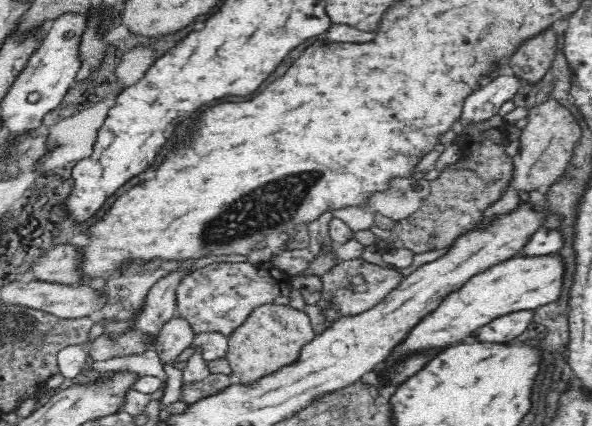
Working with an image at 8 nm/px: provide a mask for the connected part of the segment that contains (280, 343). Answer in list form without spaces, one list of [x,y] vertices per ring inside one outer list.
[[[269,304],[256,307],[253,309],[253,313],[247,317],[247,321],[241,327],[235,329],[228,337],[226,360],[231,366],[231,375],[239,385],[246,385],[247,387],[249,385],[257,385],[257,381],[260,381],[271,373],[277,373],[279,369],[283,369],[283,367],[297,361],[301,349],[310,341],[313,341],[315,336],[316,333],[310,324],[309,316],[304,310],[299,311],[290,305]]]

